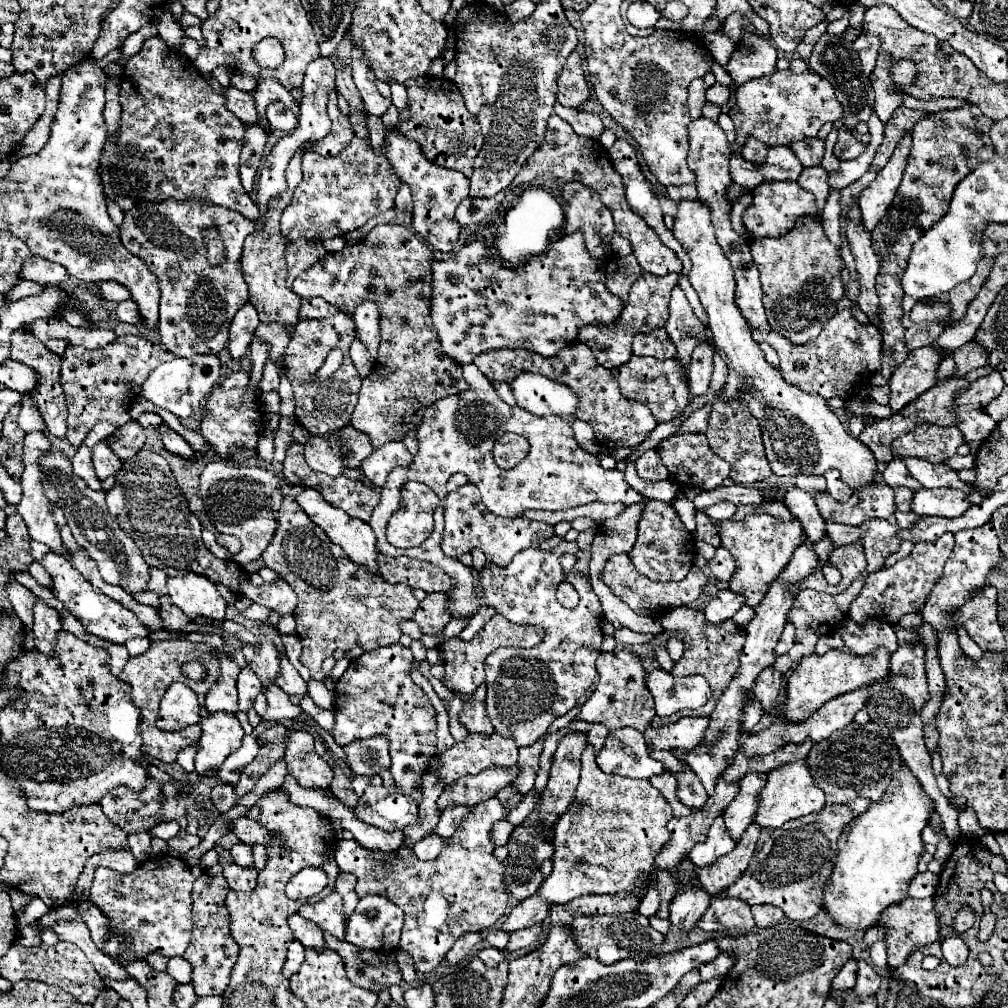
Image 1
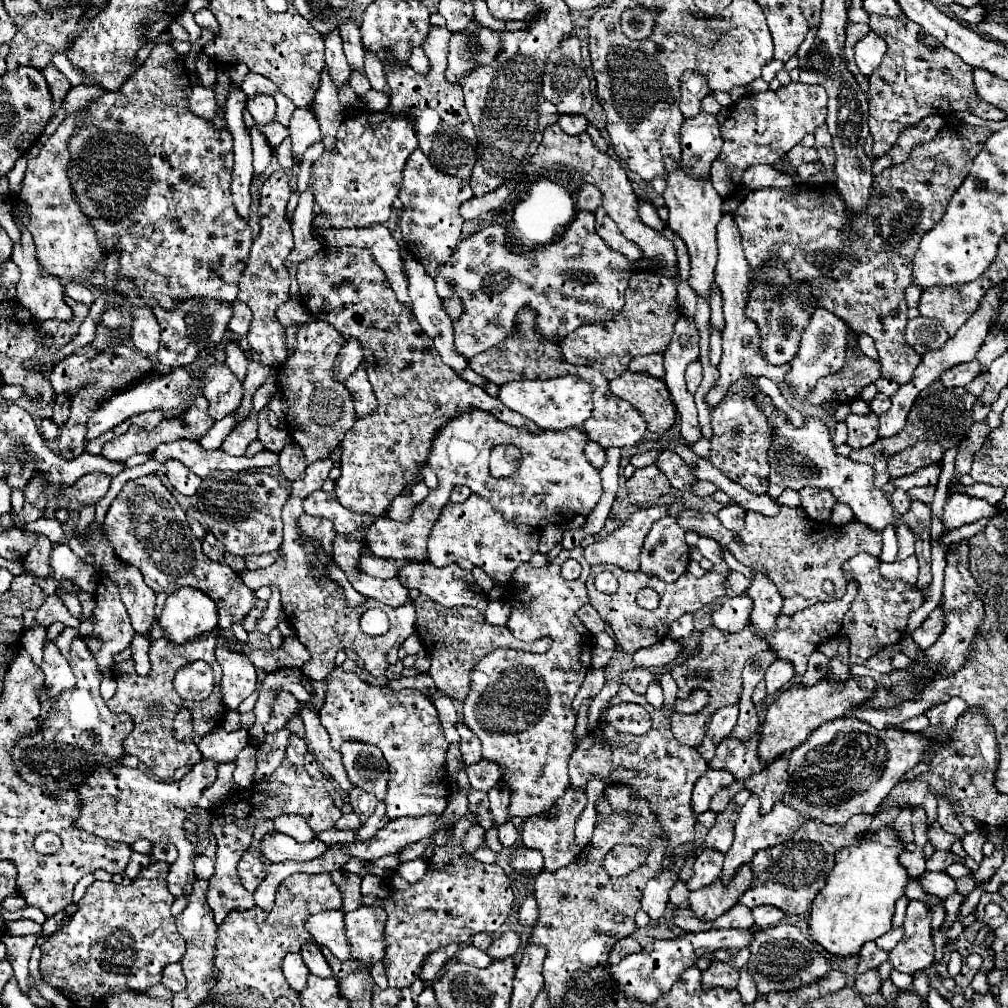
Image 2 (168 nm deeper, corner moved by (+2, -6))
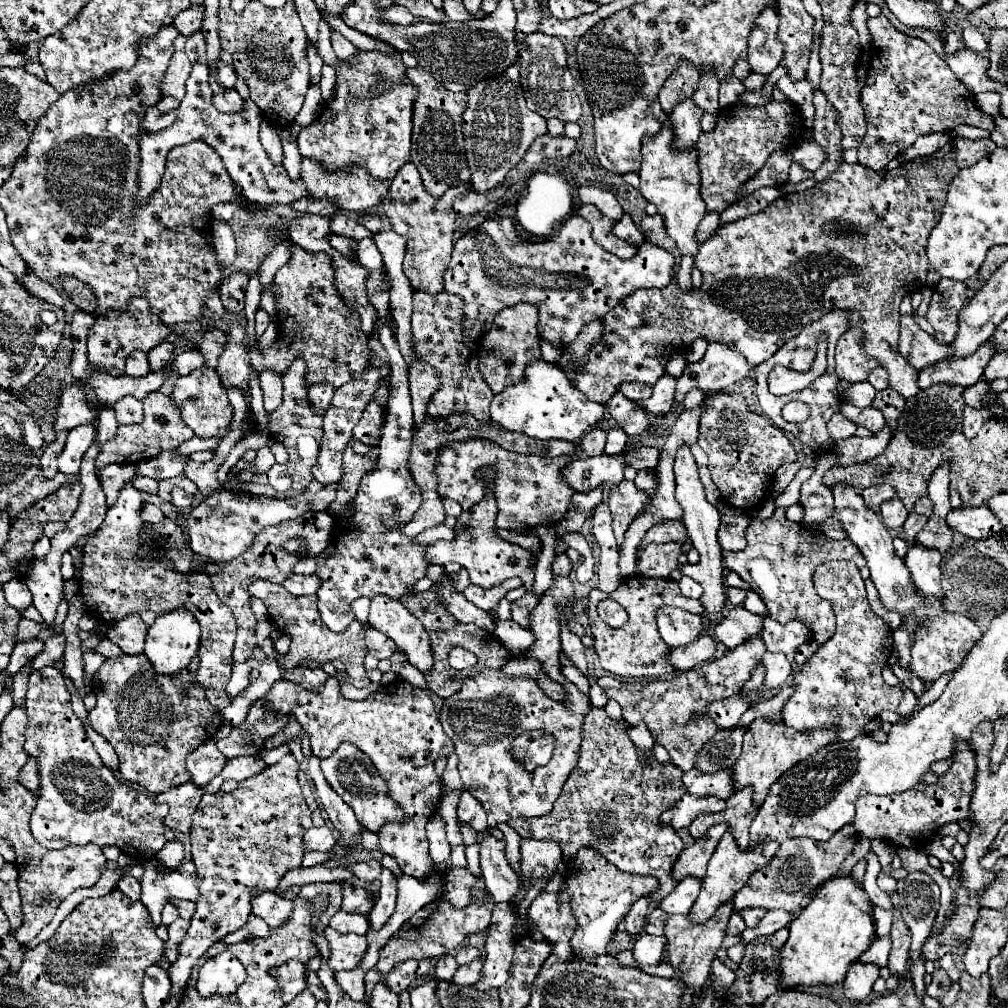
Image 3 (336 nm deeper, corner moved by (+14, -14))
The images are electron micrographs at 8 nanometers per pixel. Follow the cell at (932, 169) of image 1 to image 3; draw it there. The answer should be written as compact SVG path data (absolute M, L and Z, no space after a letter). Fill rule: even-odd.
M952 138L942 150L938 150L936 154L930 154L930 156L922 156L922 158L914 158L910 162L906 162L904 166L896 168L896 170L882 170L882 172L874 172L870 168L864 168L860 164L846 164L842 162L838 166L836 172L828 174L828 178L820 184L816 184L814 188L810 190L804 190L804 192L794 192L794 194L782 194L780 198L776 198L770 206L766 206L762 212L758 214L752 214L752 216L746 216L742 220L736 220L732 224L726 224L722 226L710 240L706 240L700 250L698 250L698 256L696 256L696 268L700 268L702 272L702 286L700 288L692 288L690 292L684 292L676 282L672 282L670 286L662 288L662 290L636 290L634 294L630 294L630 298L624 298L614 310L610 310L610 314L606 314L604 322L606 322L606 334L602 336L602 342L598 342L598 346L594 346L594 350L590 350L590 354L586 356L586 364L580 368L578 376L576 376L576 388L586 396L590 398L592 402L598 402L598 404L606 404L612 394L624 384L624 382L642 382L642 384L648 384L648 386L654 386L654 382L664 374L664 368L668 364L668 360L674 356L674 354L684 354L688 352L688 348L692 346L692 342L696 338L704 338L708 344L710 342L720 342L720 344L726 344L730 346L732 350L740 352L746 362L750 366L758 366L762 364L764 360L768 360L776 350L780 350L788 340L796 338L804 326L812 324L814 320L818 320L822 314L830 312L830 310L836 310L836 308L844 308L848 310L850 314L850 326L858 326L860 330L864 330L864 342L862 342L862 350L866 350L866 354L874 356L880 366L884 366L890 374L890 388L896 390L898 394L902 394L904 398L910 398L910 396L916 396L918 394L918 372L898 354L898 318L900 318L900 312L898 312L898 306L900 306L900 300L914 288L918 290L920 286L926 284L926 274L930 272L930 262L926 258L926 242L928 242L928 236L930 236L930 230L938 224L938 218L942 214L942 208L944 208L944 202L946 202L946 194L948 194L948 186L950 186L950 178L954 178L954 174L958 174L958 170L962 170L964 166L970 166L970 164L976 164L980 158L988 156L992 150L994 150L994 142L990 138L986 140L968 140L968 138ZM826 218L846 218L846 222L854 222L854 226L858 226L858 230L866 230L866 238L862 238L862 242L854 242L854 238L826 238L822 234L822 222L826 222Z

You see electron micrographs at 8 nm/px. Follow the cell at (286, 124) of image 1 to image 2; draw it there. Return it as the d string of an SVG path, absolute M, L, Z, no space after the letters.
M256 96L246 100L246 110L252 114L258 126L268 126L276 122L276 102L272 96Z

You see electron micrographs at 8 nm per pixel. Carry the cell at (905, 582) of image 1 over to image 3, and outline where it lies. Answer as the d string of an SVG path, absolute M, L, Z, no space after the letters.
M824 562L812 576L816 592L832 604L836 614L836 630L794 674L794 692L782 708L782 722L798 732L814 728L840 728L838 740L846 742L864 734L864 726L878 718L882 710L892 710L908 716L916 706L916 696L900 686L888 686L882 680L882 670L888 664L892 650L890 628L878 620L868 606L864 580L852 562Z

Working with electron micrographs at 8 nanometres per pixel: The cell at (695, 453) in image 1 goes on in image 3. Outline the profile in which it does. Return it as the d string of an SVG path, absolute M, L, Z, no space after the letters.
M638 470L634 484L636 484L638 490L654 492L654 470Z

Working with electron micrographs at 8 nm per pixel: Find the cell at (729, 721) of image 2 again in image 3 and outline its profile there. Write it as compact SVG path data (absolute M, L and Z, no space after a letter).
M730 696L724 698L722 702L714 702L710 706L710 718L714 718L716 726L720 730L734 728L740 720L740 716L750 708L750 700L746 696Z

